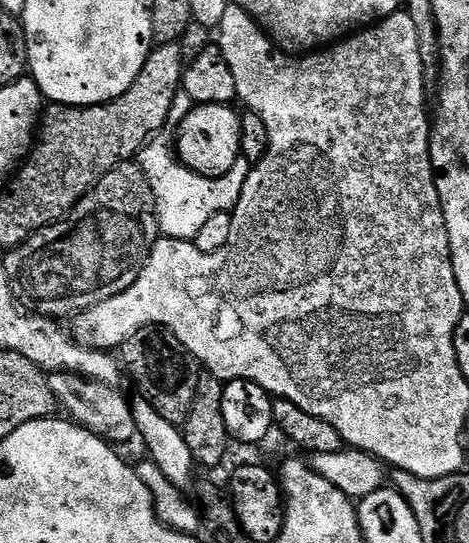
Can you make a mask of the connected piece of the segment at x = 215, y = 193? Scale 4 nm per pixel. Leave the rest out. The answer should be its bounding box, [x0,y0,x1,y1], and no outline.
[135,130,251,242]

